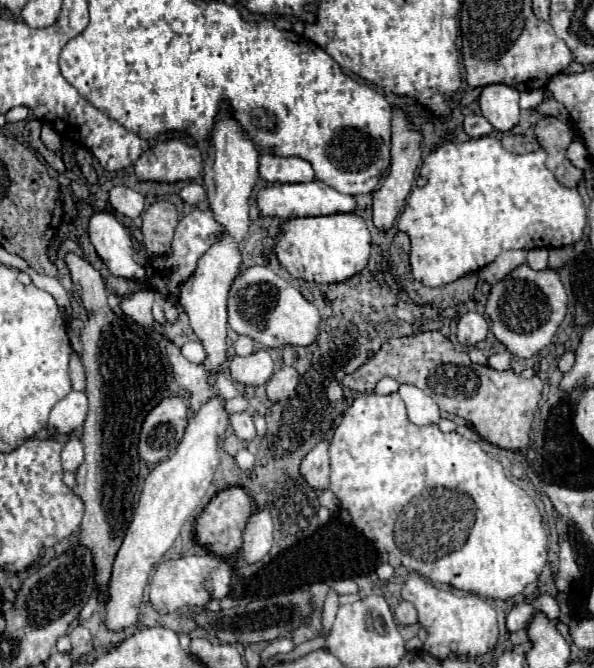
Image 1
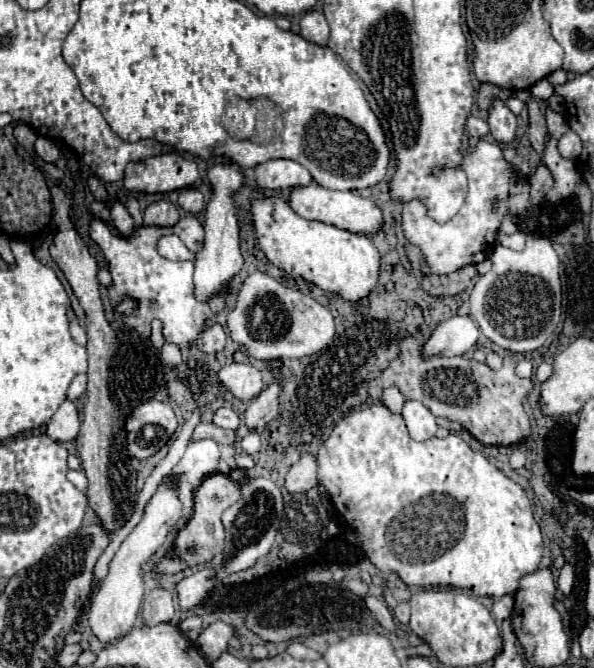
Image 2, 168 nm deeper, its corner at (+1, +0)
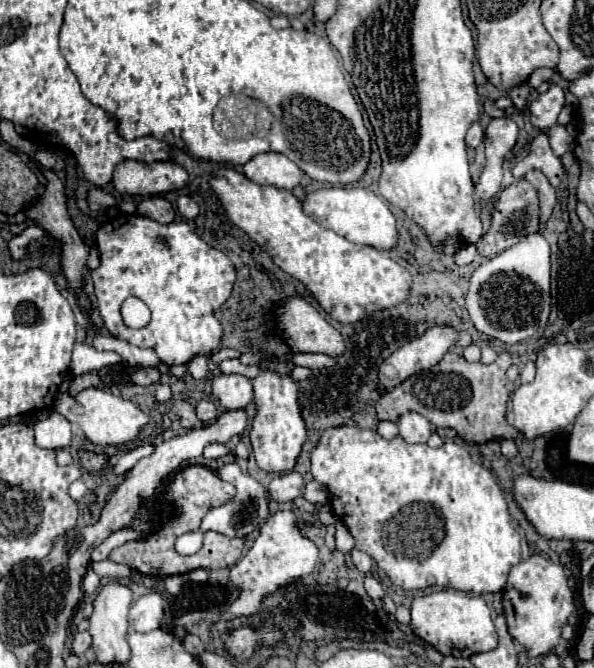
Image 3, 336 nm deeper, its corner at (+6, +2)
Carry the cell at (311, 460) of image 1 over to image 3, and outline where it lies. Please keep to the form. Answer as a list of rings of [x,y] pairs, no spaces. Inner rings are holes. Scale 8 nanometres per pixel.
[[[290,471],[290,473],[282,473],[276,475],[268,487],[270,491],[270,499],[282,503],[282,501],[292,501],[298,497],[300,489],[304,485],[304,477],[298,471]]]

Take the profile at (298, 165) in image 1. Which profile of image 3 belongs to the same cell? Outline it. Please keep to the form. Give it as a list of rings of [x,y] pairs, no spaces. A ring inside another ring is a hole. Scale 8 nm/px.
[[[262,153],[244,165],[244,175],[258,185],[274,185],[278,189],[294,189],[300,185],[302,171],[282,153]]]

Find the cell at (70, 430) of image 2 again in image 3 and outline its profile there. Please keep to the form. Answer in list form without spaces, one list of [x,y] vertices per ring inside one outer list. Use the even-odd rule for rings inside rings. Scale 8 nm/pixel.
[[[52,409],[46,419],[38,421],[34,425],[34,431],[36,431],[38,447],[46,447],[46,449],[64,449],[70,445],[72,439],[72,425],[56,409]]]

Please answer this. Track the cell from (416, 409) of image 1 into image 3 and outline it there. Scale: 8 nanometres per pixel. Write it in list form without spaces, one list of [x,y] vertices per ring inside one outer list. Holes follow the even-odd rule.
[[[408,411],[398,419],[398,429],[402,439],[406,439],[408,443],[426,443],[432,433],[430,421],[414,411]]]

